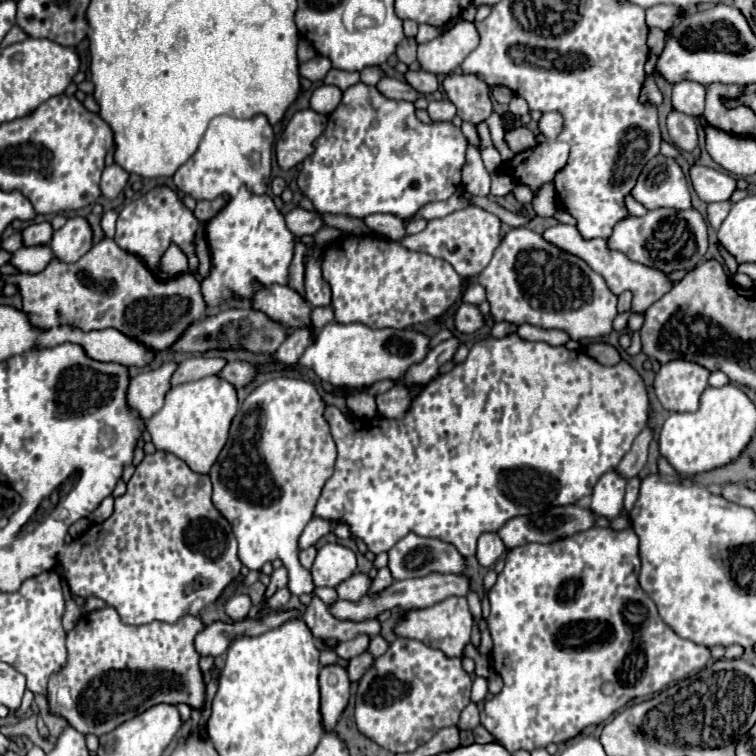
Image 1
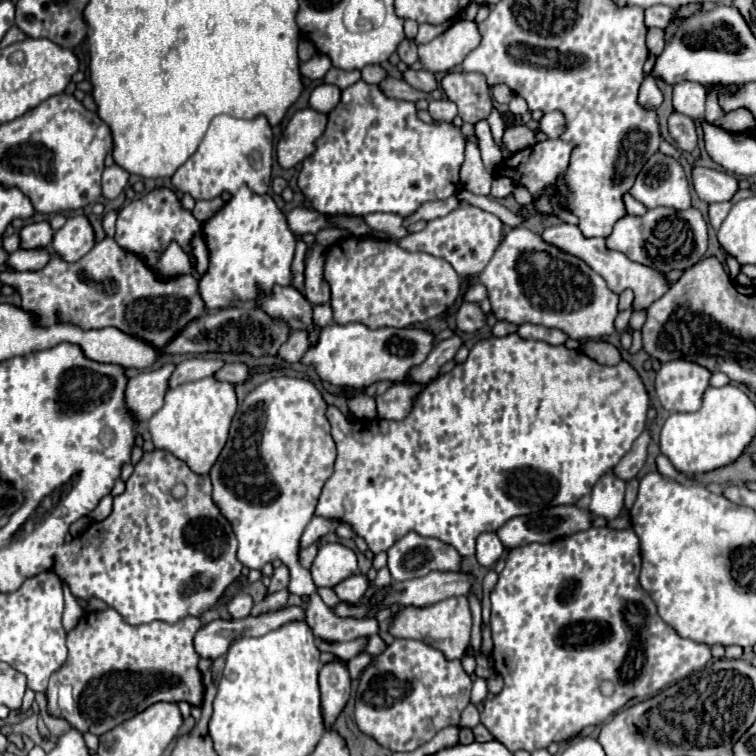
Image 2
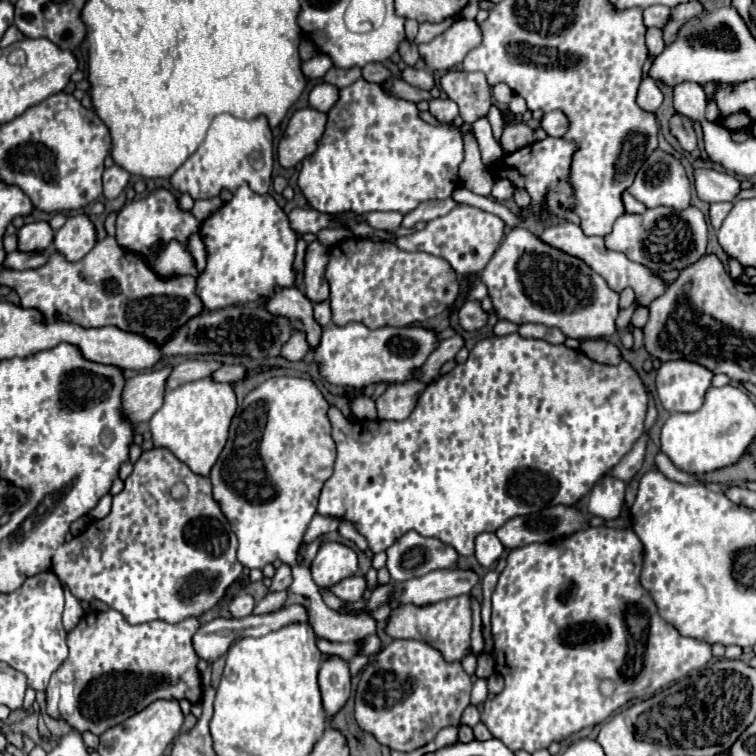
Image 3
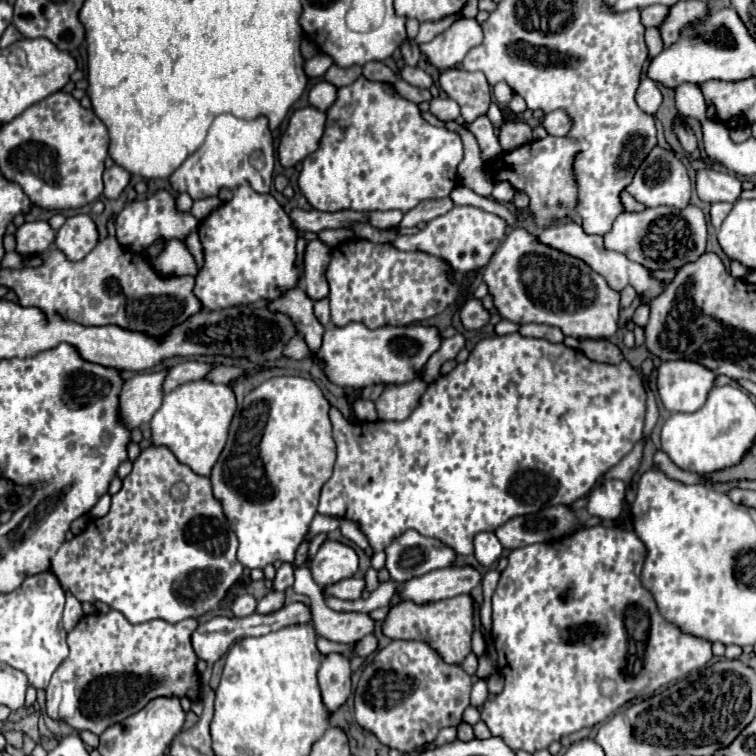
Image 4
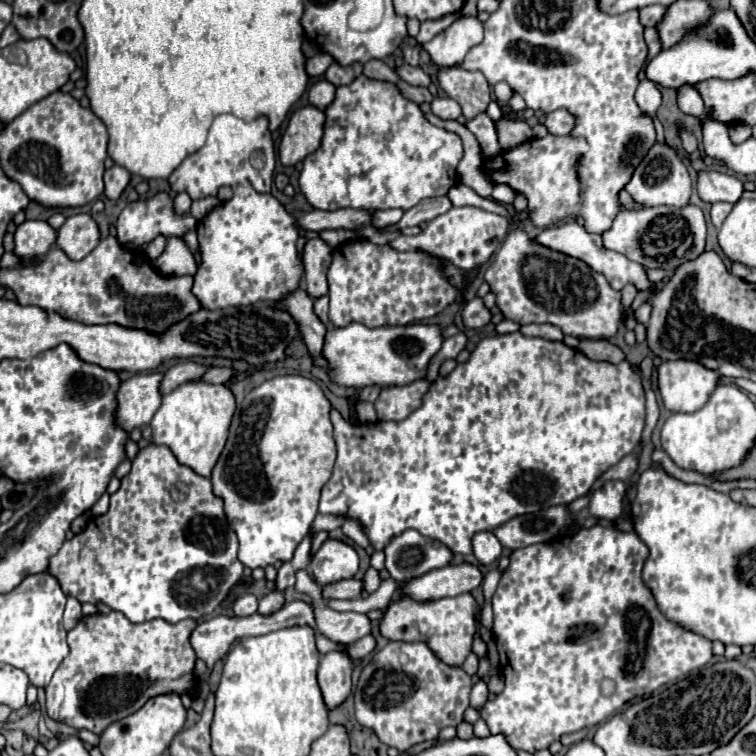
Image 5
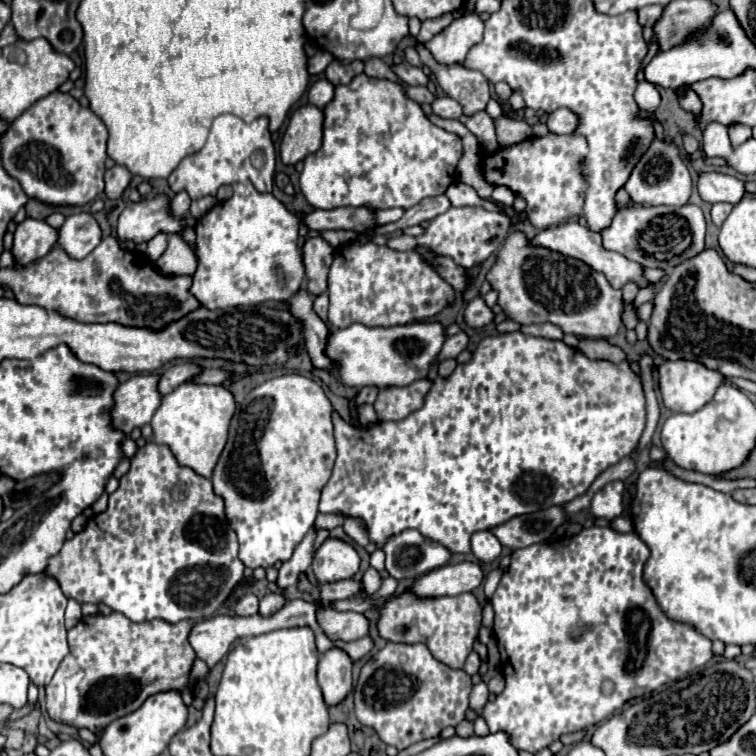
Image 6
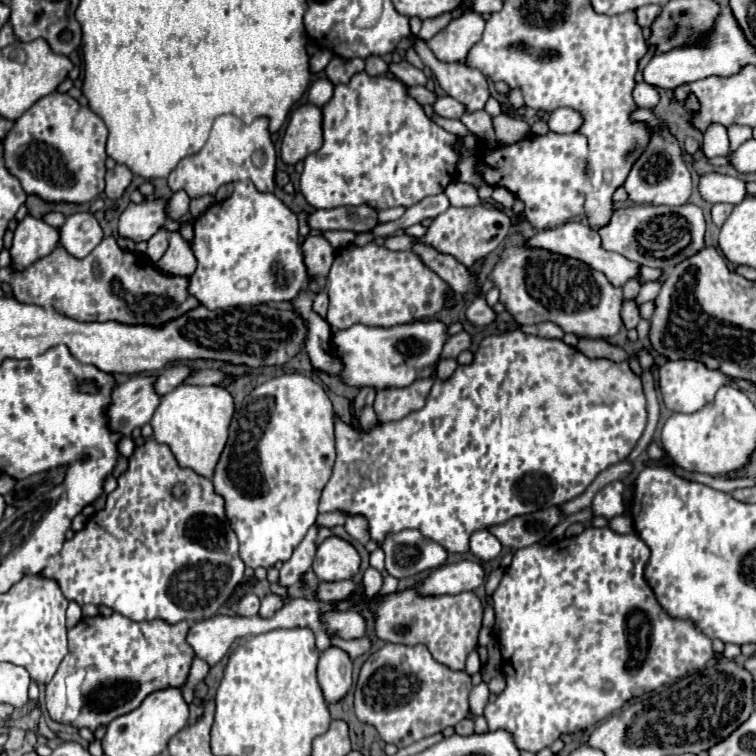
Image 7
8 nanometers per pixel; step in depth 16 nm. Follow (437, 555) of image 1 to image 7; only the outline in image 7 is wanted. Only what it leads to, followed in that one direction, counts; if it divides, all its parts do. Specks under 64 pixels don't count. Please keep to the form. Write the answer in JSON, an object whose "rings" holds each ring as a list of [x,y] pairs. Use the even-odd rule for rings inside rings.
{"rings":[[[420,532],[390,534],[382,546],[386,554],[386,570],[394,578],[412,578],[446,564],[448,552],[440,544],[428,540]]]}

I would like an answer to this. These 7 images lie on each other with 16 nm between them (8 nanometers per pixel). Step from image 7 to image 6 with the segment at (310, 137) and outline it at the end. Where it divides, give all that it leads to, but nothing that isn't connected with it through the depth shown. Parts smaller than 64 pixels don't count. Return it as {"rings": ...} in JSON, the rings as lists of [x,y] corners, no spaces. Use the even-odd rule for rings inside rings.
{"rings":[[[308,104],[294,110],[280,144],[282,164],[286,166],[296,164],[304,160],[308,154],[316,152],[322,140],[322,124],[324,124],[324,114],[320,108]]]}

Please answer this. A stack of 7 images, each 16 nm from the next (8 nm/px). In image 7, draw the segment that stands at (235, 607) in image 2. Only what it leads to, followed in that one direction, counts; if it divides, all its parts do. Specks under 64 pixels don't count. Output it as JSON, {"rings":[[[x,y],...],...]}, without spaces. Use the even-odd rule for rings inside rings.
{"rings":[[[246,594],[238,602],[238,616],[256,616],[260,608],[260,598],[256,594]]]}

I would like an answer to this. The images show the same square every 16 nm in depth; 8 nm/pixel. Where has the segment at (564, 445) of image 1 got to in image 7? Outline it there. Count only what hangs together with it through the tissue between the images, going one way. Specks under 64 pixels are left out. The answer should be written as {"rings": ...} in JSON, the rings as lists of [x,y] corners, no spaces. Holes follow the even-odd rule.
{"rings":[[[522,330],[504,332],[496,336],[486,336],[478,350],[474,352],[474,360],[470,364],[458,366],[454,374],[448,380],[436,378],[432,384],[432,390],[424,402],[424,406],[412,414],[408,414],[402,420],[396,422],[384,422],[376,424],[368,432],[362,428],[354,428],[350,424],[344,424],[334,414],[334,430],[336,430],[336,464],[332,470],[332,476],[328,484],[322,490],[320,498],[320,512],[344,512],[350,516],[362,516],[368,522],[370,538],[382,546],[384,538],[394,532],[402,532],[406,528],[420,530],[426,538],[442,544],[448,552],[468,552],[470,550],[470,536],[478,530],[486,530],[490,526],[502,524],[514,516],[530,514],[540,508],[560,506],[576,496],[580,496],[590,482],[598,476],[598,472],[606,470],[612,464],[618,464],[624,460],[640,440],[642,432],[646,428],[646,396],[642,390],[640,376],[636,376],[628,362],[610,362],[610,360],[590,360],[582,352],[570,348],[562,340],[550,340],[550,338],[538,338],[528,336]]]}

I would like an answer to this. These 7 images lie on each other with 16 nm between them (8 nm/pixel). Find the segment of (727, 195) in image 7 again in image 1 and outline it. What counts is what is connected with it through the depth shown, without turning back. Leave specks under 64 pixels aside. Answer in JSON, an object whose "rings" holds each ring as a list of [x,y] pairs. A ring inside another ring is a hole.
{"rings":[[[692,164],[688,170],[688,176],[698,198],[704,202],[728,200],[736,190],[736,180],[730,174],[718,172],[714,168]]]}

